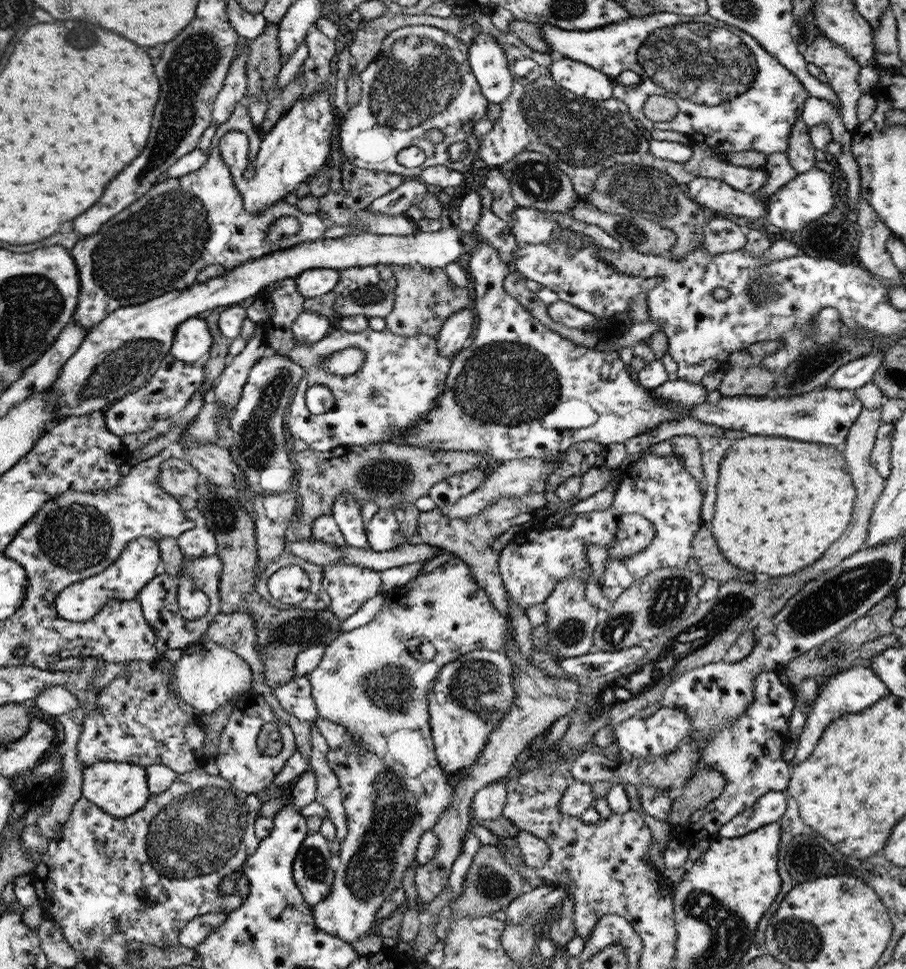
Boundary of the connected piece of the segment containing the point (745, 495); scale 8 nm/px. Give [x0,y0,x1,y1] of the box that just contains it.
[712,435,856,579]

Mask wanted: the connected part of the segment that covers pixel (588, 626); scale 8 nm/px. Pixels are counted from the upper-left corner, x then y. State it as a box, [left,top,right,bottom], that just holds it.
[545,576,603,660]

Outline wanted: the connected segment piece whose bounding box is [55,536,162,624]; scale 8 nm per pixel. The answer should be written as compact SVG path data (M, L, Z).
M149 536L131 540L119 558L102 574L92 576L76 586L68 587L58 596L55 603L58 616L78 624L80 621L95 618L111 598L117 598L117 600L138 598L140 591L158 576L161 564L162 552L160 552L158 540Z

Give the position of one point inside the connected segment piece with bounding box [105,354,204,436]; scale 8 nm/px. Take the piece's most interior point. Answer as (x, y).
(170, 389)

